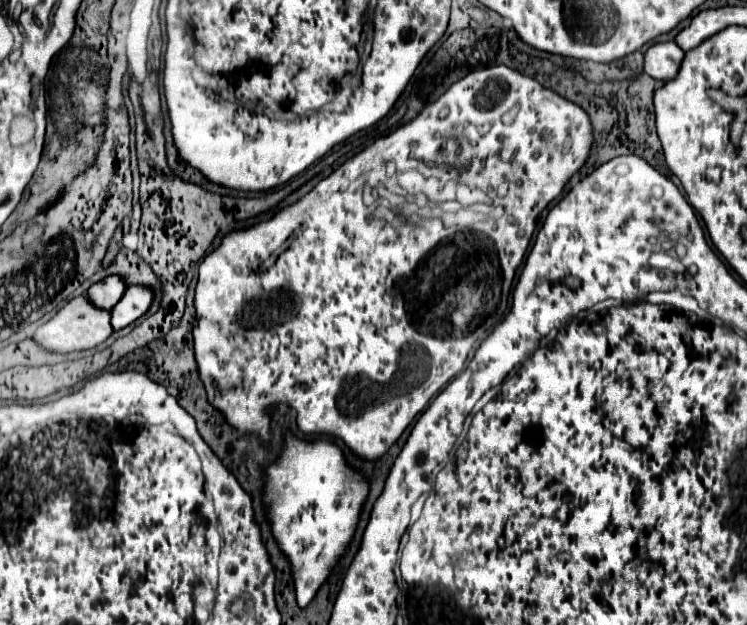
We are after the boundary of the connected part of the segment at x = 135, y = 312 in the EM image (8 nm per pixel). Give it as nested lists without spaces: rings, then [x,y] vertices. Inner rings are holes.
[[[128,286],[122,300],[112,308],[112,328],[120,330],[144,316],[154,302],[154,288]]]

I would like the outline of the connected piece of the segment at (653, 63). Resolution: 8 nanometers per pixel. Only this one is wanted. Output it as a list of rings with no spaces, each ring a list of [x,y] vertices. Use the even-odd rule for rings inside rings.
[[[660,42],[648,48],[644,60],[644,72],[656,80],[668,82],[676,78],[680,64],[684,58],[684,50],[676,42]]]

